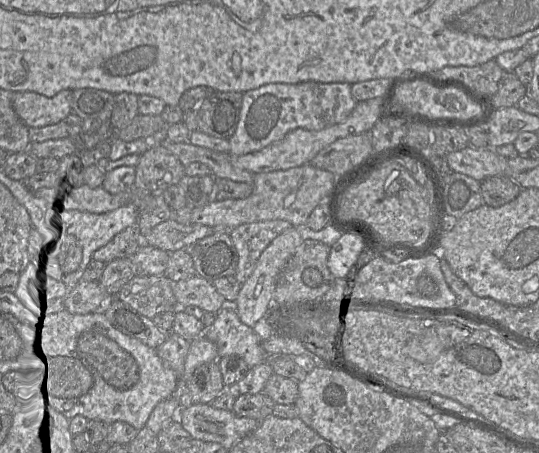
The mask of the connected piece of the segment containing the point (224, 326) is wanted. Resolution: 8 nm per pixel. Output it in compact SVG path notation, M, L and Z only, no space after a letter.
M221 309L216 314L214 323L203 336L216 345L219 358L237 355L247 363L249 370L269 360L259 335L240 321L236 311Z

